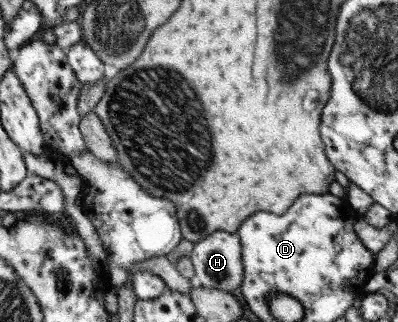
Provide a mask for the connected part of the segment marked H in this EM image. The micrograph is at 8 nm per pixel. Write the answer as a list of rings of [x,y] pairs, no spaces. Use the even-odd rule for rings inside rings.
[[[210,233],[193,244],[188,258],[197,285],[226,292],[240,287],[243,270],[239,238],[235,233]]]

